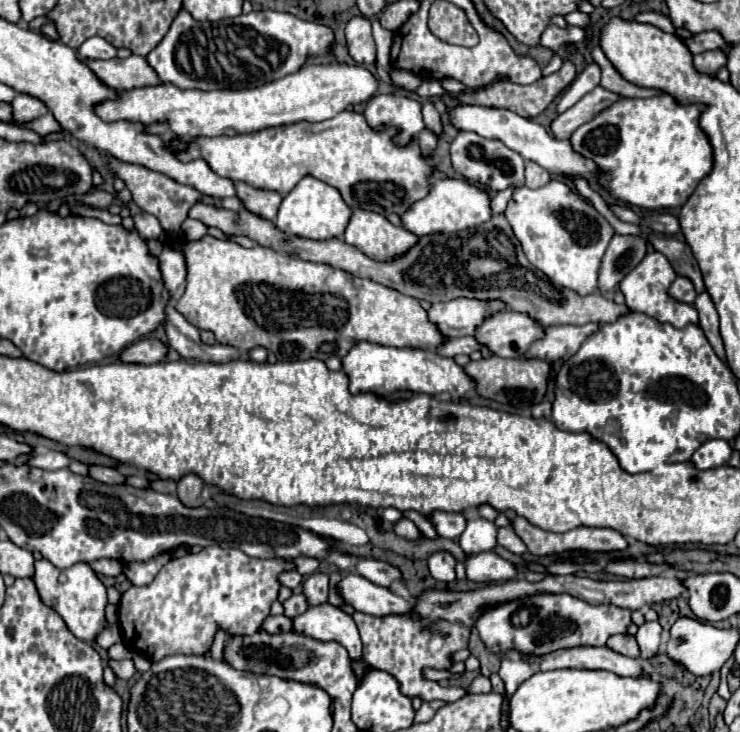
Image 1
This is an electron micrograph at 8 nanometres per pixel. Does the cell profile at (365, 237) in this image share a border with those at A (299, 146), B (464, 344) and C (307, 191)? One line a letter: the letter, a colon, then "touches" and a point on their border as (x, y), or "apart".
A: touches (370, 210)
B: apart
C: touches (347, 224)

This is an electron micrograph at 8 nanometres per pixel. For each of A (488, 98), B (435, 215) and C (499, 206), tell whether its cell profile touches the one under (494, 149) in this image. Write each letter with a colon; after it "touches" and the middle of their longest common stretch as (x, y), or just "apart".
A: apart
B: touches (477, 183)
C: touches (504, 189)

